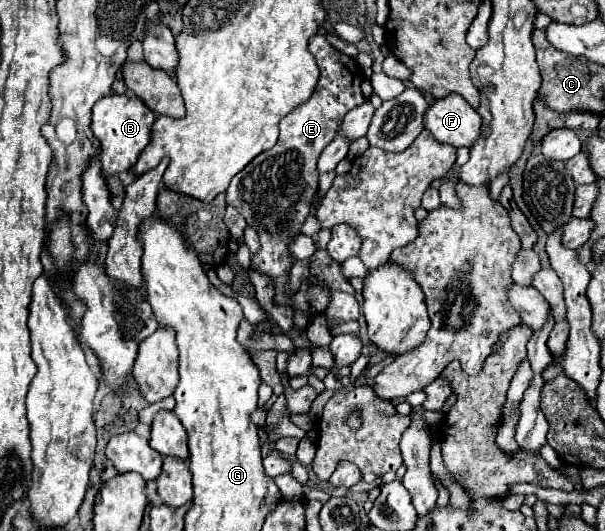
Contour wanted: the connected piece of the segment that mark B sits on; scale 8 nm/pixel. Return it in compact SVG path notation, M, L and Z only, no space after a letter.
M113 93L113 95L107 95L107 97L99 99L93 105L91 131L101 143L99 161L101 161L103 173L107 177L115 175L115 173L121 173L121 171L129 171L137 163L141 151L151 141L153 123L155 123L155 113L141 99L137 99L135 95Z

